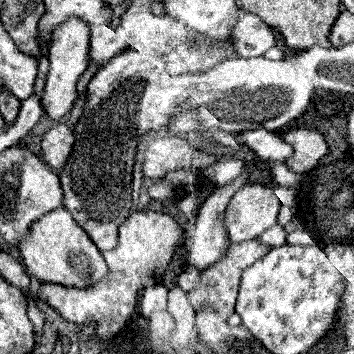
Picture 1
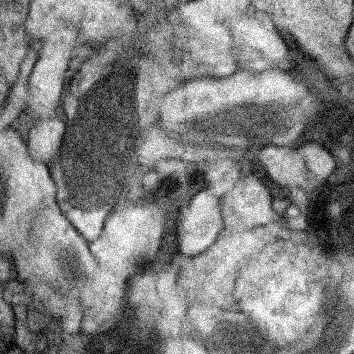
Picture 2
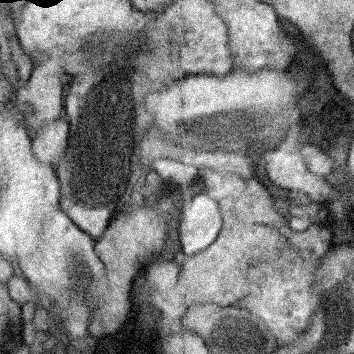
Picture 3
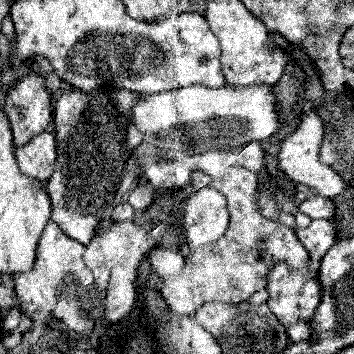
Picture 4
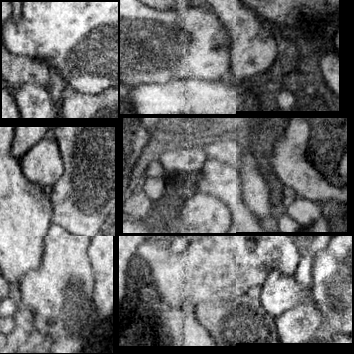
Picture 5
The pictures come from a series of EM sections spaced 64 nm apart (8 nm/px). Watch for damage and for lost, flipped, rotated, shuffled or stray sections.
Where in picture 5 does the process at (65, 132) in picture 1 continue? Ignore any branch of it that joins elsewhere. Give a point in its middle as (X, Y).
(42, 166)

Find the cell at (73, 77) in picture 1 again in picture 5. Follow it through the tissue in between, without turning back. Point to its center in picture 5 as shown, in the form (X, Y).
(39, 112)

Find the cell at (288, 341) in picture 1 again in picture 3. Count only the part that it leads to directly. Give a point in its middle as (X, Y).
(283, 293)

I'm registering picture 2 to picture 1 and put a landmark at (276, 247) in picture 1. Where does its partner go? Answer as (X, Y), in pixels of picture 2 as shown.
(270, 242)

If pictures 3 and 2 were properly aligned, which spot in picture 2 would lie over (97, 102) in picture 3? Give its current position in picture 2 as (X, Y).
(98, 103)

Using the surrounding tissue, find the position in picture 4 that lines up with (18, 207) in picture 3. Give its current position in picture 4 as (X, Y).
(10, 218)

